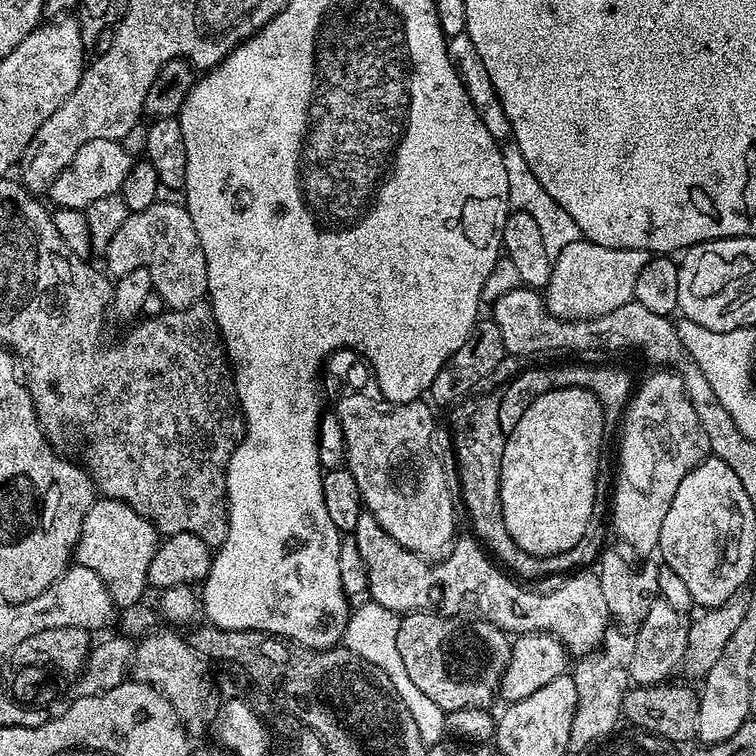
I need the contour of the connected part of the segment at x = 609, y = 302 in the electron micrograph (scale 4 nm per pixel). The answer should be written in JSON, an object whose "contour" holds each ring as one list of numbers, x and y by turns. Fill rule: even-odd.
{"contour":[[583,238,570,242,566,250,554,257,550,282,542,290,547,315,557,316,559,320,592,320,595,316,610,314,610,310,618,310,618,306,633,303,634,282,638,282,638,274,642,274,642,266,646,266,649,259,649,252,637,248,598,246]]}

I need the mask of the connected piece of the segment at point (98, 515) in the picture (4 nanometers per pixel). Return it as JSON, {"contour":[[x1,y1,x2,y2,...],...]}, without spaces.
{"contour":[[100,498,90,506,82,522,82,534,76,543,74,560,76,564,94,570,94,574,102,578,112,596,112,603,121,610,145,599,144,591,149,591,150,588,150,562,154,559,161,539,161,533,157,532,145,516,138,514,121,500]]}

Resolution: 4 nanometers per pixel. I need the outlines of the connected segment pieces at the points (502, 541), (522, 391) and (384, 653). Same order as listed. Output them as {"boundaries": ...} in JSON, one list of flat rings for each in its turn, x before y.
{"boundaries":[[[468,500,462,505,462,508,464,512,468,512,468,520,472,523,473,530,476,531,473,532,475,539,479,540,481,545,483,545,513,577,523,578,525,581,540,580,543,576,556,576,559,572,572,574,577,570,587,569,599,561,600,553,603,552,606,547,606,541,604,541,606,516,605,513,603,516,603,511,600,510,590,514,590,526,586,526,586,534,582,534,578,546,570,546,570,550,566,550,562,554,539,557,534,554,526,554,526,550,522,550,522,546,518,546,518,542,514,542,514,538,510,538,510,534,506,530,506,522,502,516,496,516,496,500]],[[548,364,545,368,528,368,520,372,500,392,498,402,498,422,505,430,516,428,518,418,526,414,530,402,534,398,542,398,550,390,562,390,563,388,585,388,598,398,598,402,604,411,604,427,612,430,619,429,622,424,622,417,627,409,628,401,632,398,634,391,634,380,628,377,624,368,607,368,604,364]],[[368,598,351,609,342,644,354,654,358,654,358,658,366,658,366,662,381,668,390,678,390,682,394,682,394,690,398,690,402,702,406,702,406,710,410,710,414,723,418,725,418,734,422,736,422,742,431,746,445,739,446,713,431,698,426,698,426,694,422,694,422,690,414,686,410,674,406,674,402,654,398,651,399,625,400,616,397,613,386,610,386,606,378,606,378,602]]]}

